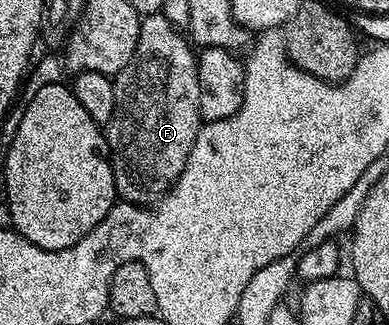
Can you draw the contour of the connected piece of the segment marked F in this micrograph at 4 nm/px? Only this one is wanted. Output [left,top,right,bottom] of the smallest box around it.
[106,16,202,203]

